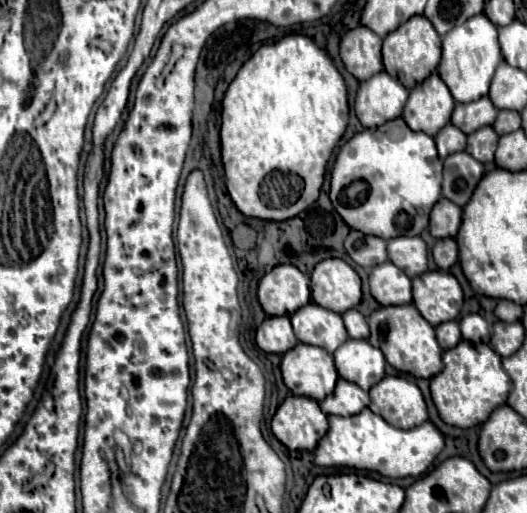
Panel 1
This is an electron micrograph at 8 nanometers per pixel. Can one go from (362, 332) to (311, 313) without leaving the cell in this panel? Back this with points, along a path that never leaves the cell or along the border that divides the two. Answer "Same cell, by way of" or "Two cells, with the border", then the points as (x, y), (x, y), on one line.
Two cells, with the border (342, 315), (349, 337)

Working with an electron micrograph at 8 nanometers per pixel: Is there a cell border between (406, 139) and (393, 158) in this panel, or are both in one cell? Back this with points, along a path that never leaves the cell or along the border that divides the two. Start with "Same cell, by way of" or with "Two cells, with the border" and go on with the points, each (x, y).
Same cell, by way of (404, 150)

